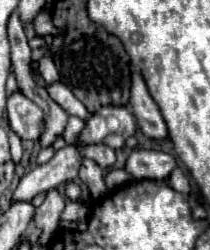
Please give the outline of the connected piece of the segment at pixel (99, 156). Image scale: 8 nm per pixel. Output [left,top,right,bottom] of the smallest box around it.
[82,144,116,168]

